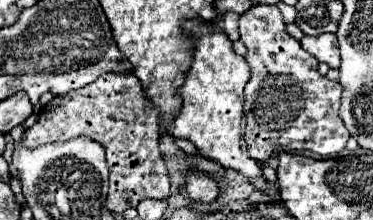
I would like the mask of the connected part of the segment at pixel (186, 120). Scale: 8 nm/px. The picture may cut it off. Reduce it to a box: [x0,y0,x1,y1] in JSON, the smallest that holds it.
[171,18,281,204]

